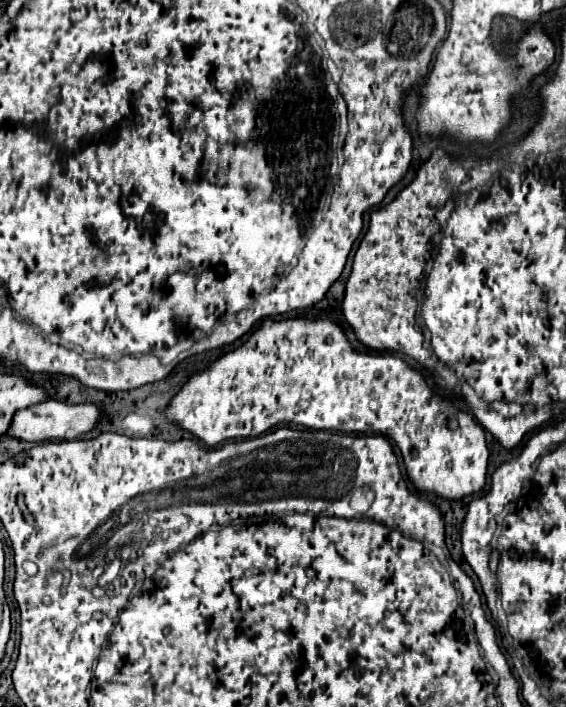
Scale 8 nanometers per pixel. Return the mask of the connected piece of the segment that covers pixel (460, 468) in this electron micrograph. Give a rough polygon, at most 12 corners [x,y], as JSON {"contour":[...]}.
{"contour":[[327,318],[271,320],[166,418],[392,438],[420,492],[486,484],[476,420]]}

